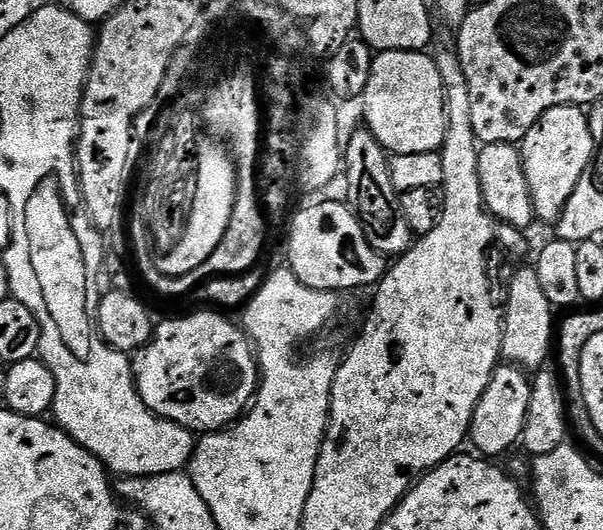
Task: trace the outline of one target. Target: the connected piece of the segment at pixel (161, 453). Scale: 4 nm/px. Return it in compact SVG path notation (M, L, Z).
M94 340L91 354L83 367L73 367L69 377L56 379L56 395L51 410L54 422L73 440L100 458L112 474L119 477L153 476L182 470L193 456L195 437L192 430L183 428L151 412L139 396L133 379L132 360L128 354Z

